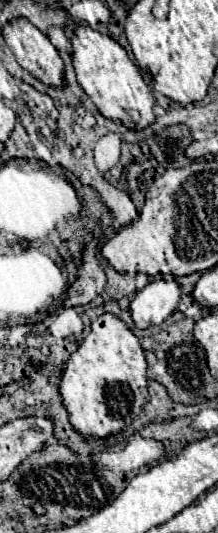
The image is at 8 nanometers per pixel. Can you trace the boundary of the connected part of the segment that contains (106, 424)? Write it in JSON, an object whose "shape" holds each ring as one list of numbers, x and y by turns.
{"shape":[[101,314,91,322,91,332,67,360,59,392,69,412,69,422,89,438,115,434,139,416,147,398,147,360,141,340,115,314]]}

